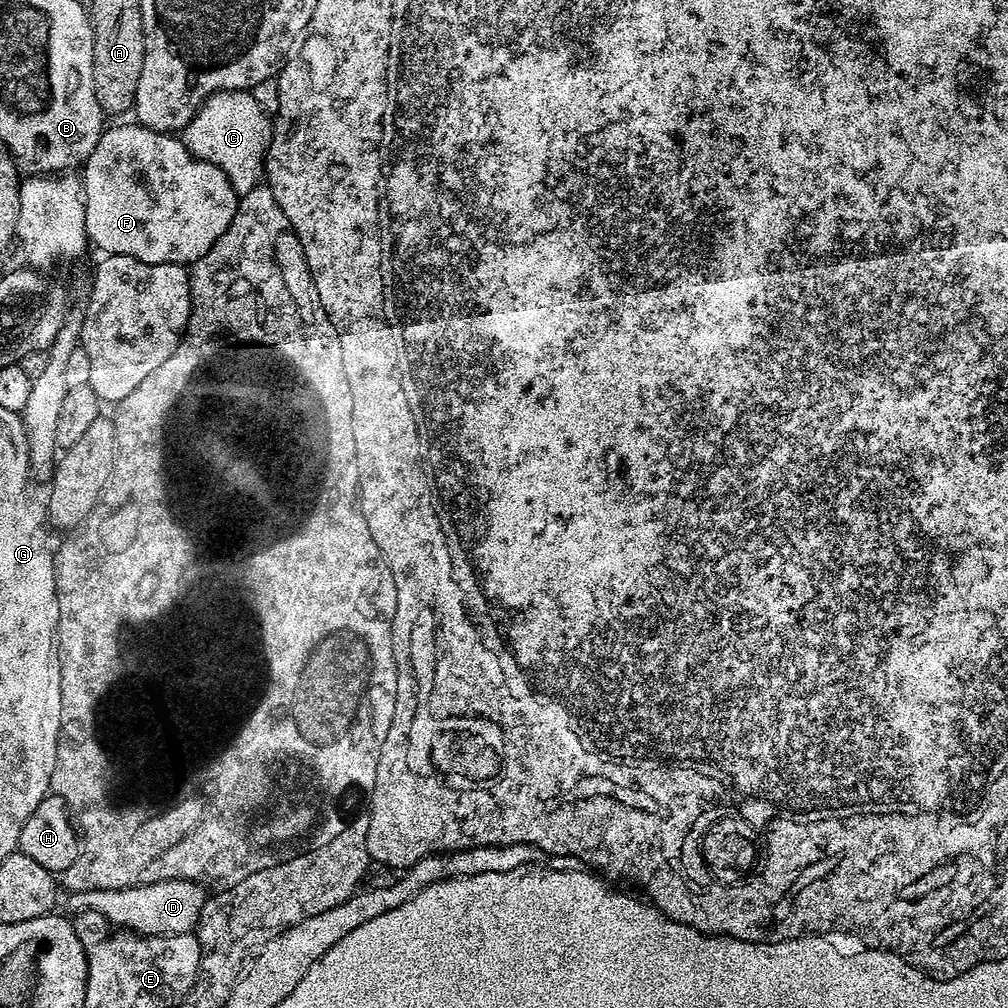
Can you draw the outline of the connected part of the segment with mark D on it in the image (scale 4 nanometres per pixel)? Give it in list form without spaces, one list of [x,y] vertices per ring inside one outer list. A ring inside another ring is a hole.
[[[163,880],[157,884],[140,884],[136,888],[99,888],[83,893],[82,900],[87,911],[103,913],[113,925],[121,929],[147,936],[162,936],[195,929],[206,899],[203,890],[194,880]]]

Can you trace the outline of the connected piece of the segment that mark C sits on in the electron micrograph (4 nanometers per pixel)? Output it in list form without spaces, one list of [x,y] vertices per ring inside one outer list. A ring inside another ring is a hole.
[[[248,90],[216,92],[200,105],[192,121],[182,129],[184,145],[199,160],[218,166],[218,170],[230,178],[237,197],[246,195],[261,183],[264,157],[268,155],[274,127],[269,113],[267,116],[263,106],[252,96],[255,95]]]

